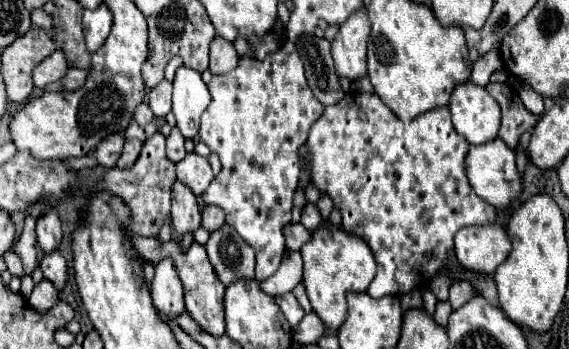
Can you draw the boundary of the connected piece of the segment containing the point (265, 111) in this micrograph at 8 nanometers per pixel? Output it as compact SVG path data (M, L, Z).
M294 43L280 47L276 53L268 55L264 61L254 57L242 57L238 67L226 75L216 75L208 83L210 105L202 113L200 139L218 153L222 169L210 187L202 193L208 205L218 205L226 213L226 223L238 231L238 235L256 253L256 279L264 281L276 273L282 255L286 253L282 229L290 223L292 215L292 195L300 177L298 149L306 143L308 131L316 119L324 113L324 105L312 95L300 55Z

